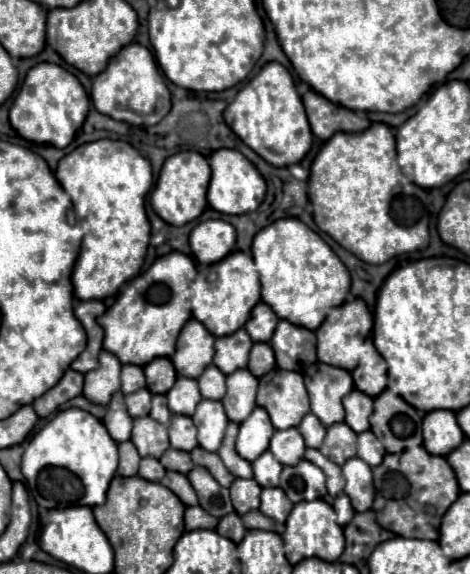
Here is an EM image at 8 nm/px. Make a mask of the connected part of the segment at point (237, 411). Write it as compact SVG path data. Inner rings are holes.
M234 371L226 377L226 395L222 397L222 405L226 409L226 415L234 423L242 423L252 409L256 407L254 395L258 389L258 379L250 375L250 371Z

